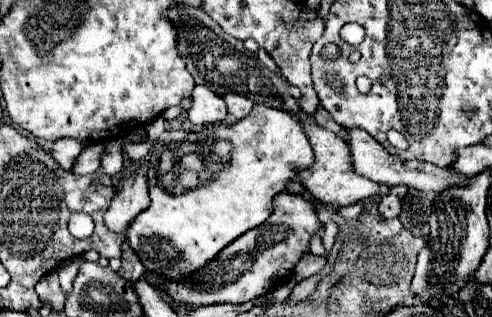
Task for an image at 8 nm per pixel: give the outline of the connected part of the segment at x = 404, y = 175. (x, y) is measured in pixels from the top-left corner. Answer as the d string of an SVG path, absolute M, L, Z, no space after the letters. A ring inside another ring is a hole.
M350 129L348 131L348 137L350 137L350 151L352 151L352 165L356 169L358 175L364 175L376 183L382 183L382 185L388 185L388 187L396 187L396 185L406 185L406 187L412 187L412 189L418 189L418 191L424 191L424 193L442 193L446 189L452 189L452 187L460 187L460 185L466 185L466 177L460 177L456 171L452 169L442 169L442 167L436 167L434 163L428 163L428 161L416 161L416 159L410 159L410 161L404 161L396 155L390 155L374 137L370 137L366 131L362 129Z

